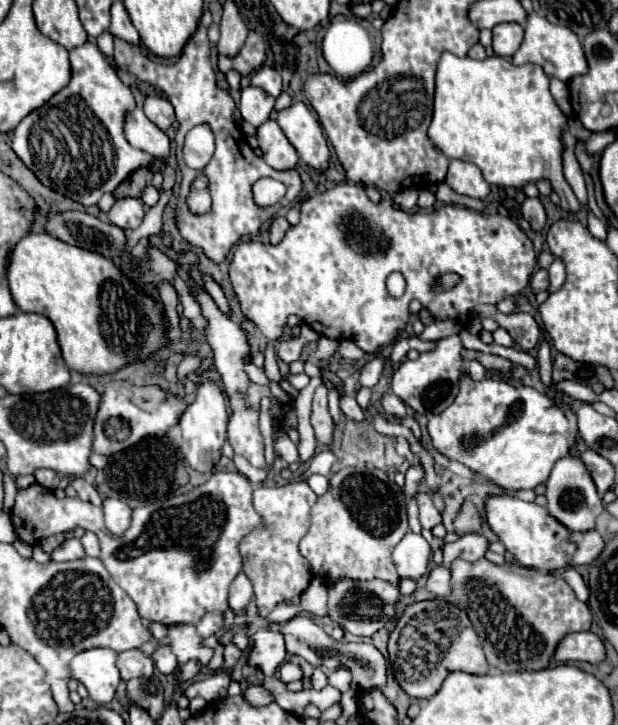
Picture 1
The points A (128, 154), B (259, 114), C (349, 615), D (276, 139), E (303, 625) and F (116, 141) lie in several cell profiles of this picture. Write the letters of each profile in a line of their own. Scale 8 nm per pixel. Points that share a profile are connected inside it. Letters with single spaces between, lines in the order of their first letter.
A F
B
C
D
E

